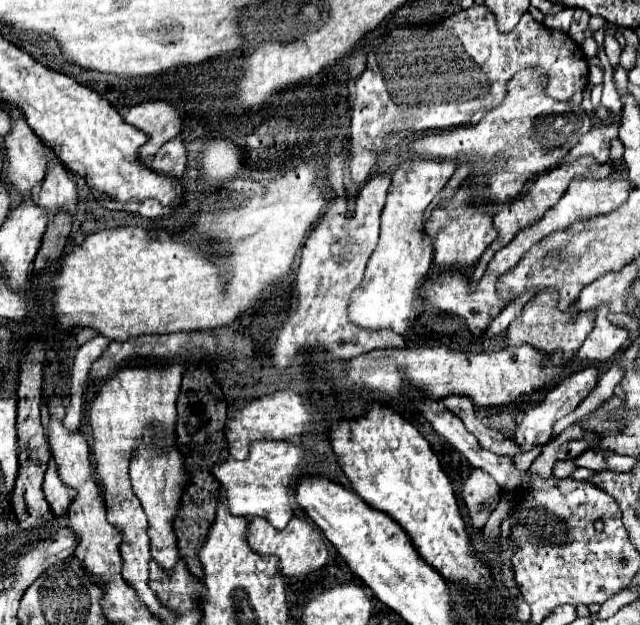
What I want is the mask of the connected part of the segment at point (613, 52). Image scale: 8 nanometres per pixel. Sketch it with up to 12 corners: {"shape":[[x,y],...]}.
{"shape":[[607,26],[605,52],[611,64],[617,66],[621,46],[615,40],[615,28]]}

